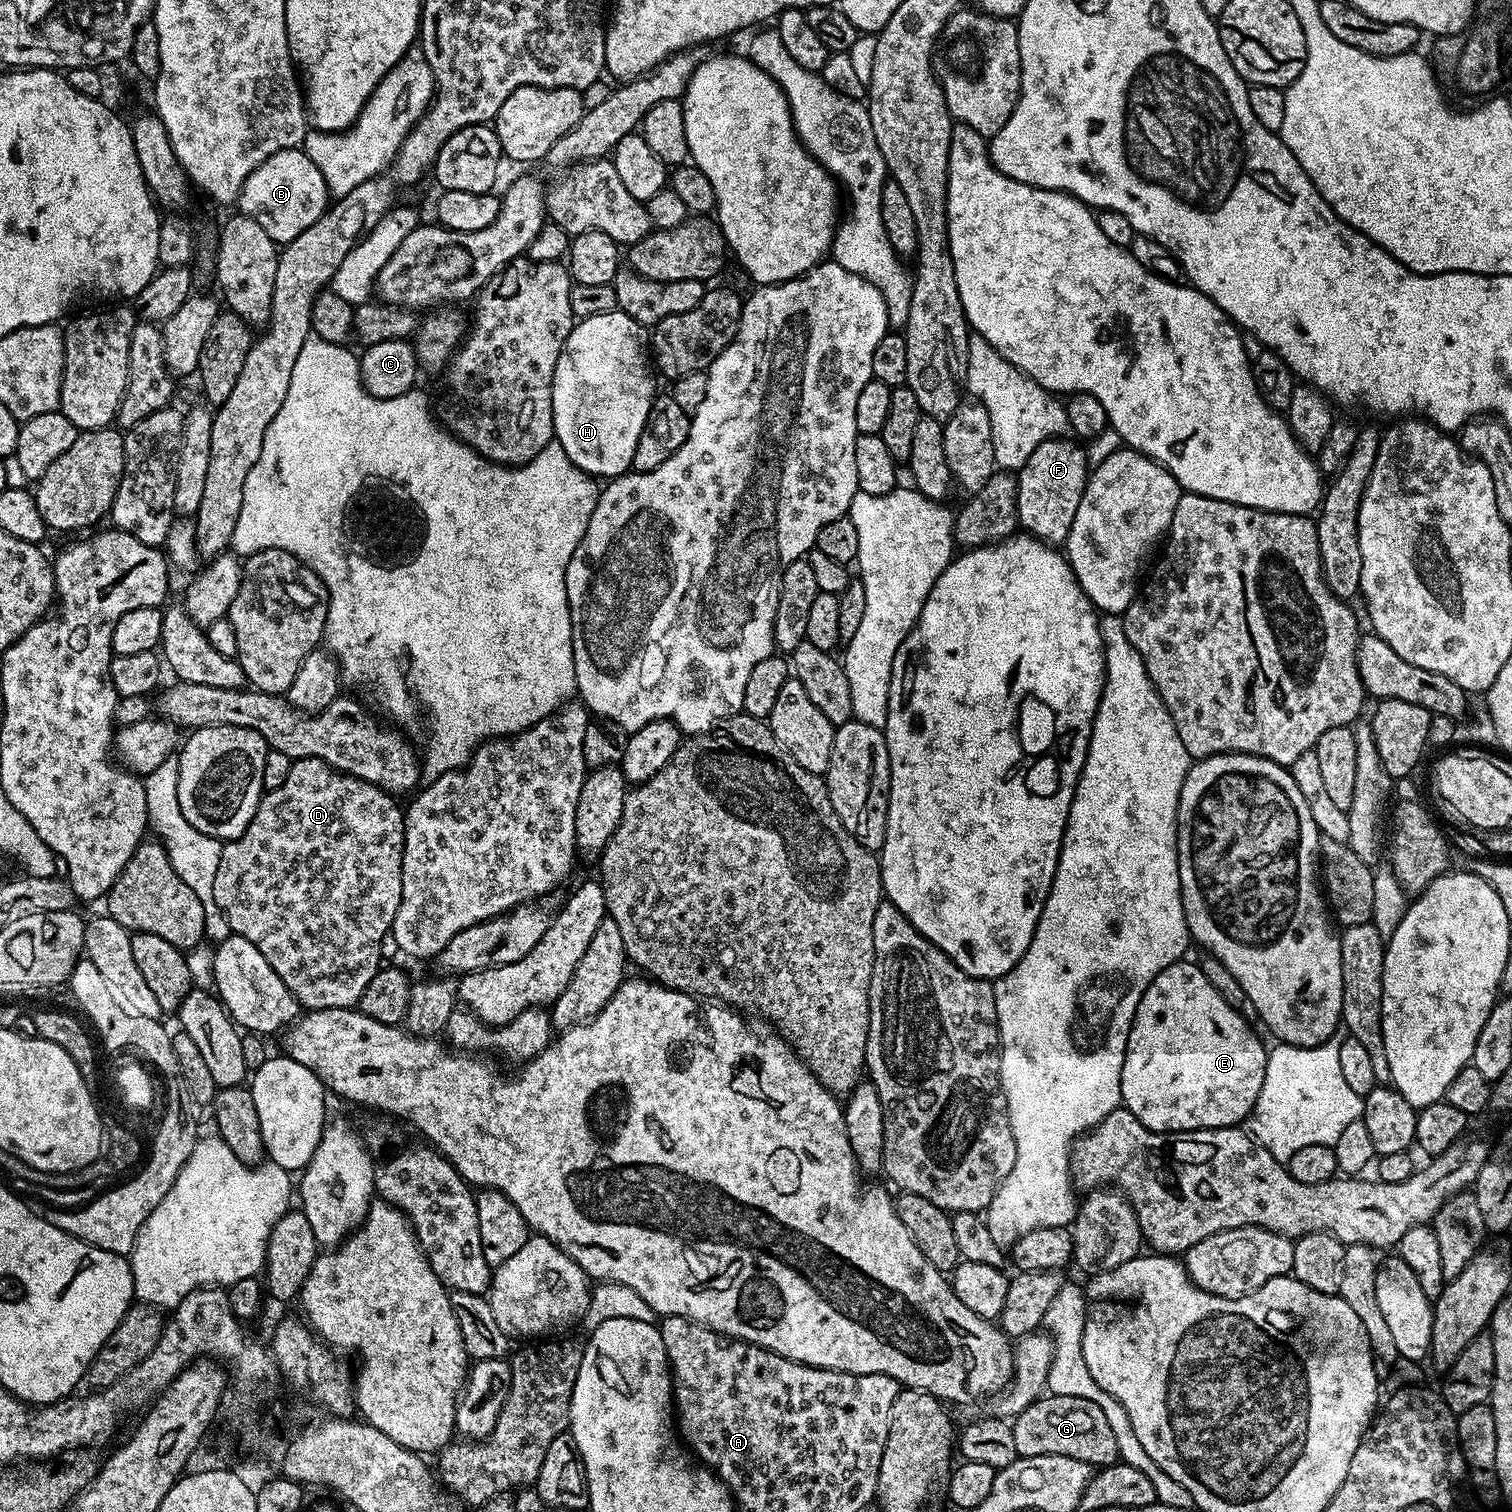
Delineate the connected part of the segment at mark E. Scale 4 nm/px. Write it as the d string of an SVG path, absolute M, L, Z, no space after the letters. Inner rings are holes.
M1181 958L1166 966L1146 986L1145 993L1142 994L1134 1014L1134 1022L1128 1035L1128 1045L1120 1075L1120 1099L1123 1107L1128 1108L1130 1114L1134 1114L1134 1118L1138 1118L1138 1122L1142 1122L1142 1126L1155 1132L1193 1132L1199 1128L1234 1128L1243 1125L1252 1115L1252 1108L1256 1105L1256 1099L1262 1090L1269 1054L1269 1049L1264 1048L1263 1042L1252 1033L1252 1028L1248 1024L1251 1023L1240 1013L1235 1012L1230 1006L1230 1002L1226 1002L1226 998L1222 998L1222 994L1218 994L1218 990L1214 990L1214 986L1210 986L1210 978L1206 978L1206 974L1202 974L1199 963L1192 961L1191 964L1188 958Z

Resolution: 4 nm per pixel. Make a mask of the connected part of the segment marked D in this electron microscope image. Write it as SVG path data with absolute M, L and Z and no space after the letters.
M302 758L293 760L290 774L286 774L286 782L278 786L278 790L270 790L260 797L260 805L246 830L238 838L227 841L221 847L218 858L218 874L214 874L214 902L216 908L228 920L229 929L235 935L246 938L246 942L254 942L270 962L274 974L286 982L289 990L296 995L296 1000L305 1009L314 1008L351 1008L359 1005L362 990L370 986L370 978L382 967L380 947L392 931L392 923L398 914L398 906L402 898L402 858L404 857L404 814L405 809L395 804L389 793L378 786L367 784L357 776L347 776L337 772L326 762L318 758Z

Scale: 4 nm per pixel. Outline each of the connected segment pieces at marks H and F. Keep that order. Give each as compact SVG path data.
M622 311L611 312L610 314L594 314L594 318L573 323L572 332L566 338L566 346L558 358L558 366L554 370L554 382L552 383L552 405L554 406L554 430L556 431L555 443L566 450L570 462L581 471L588 473L593 478L615 478L623 476L631 469L634 450L638 446L638 438L642 434L642 426L646 426L646 418L650 414L650 406L658 389L652 385L652 376L654 377L654 368L650 363L650 340L646 335L645 325L638 323L634 318L630 318Z
M1053 438L1043 441L1026 458L1016 476L1016 519L1027 535L1049 546L1060 546L1067 541L1088 481L1087 456L1087 451L1075 439Z

